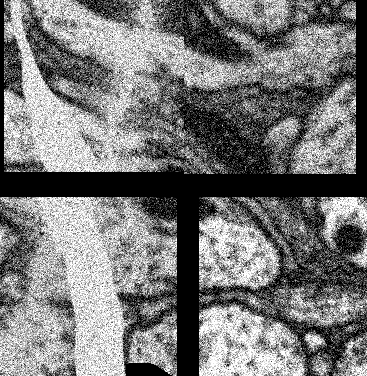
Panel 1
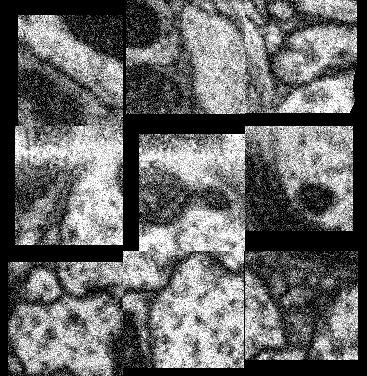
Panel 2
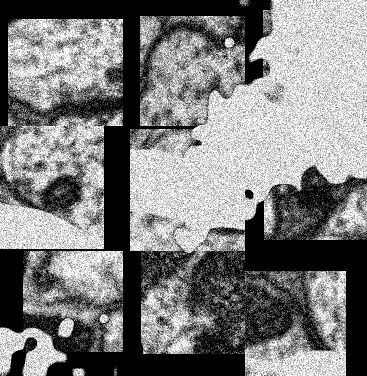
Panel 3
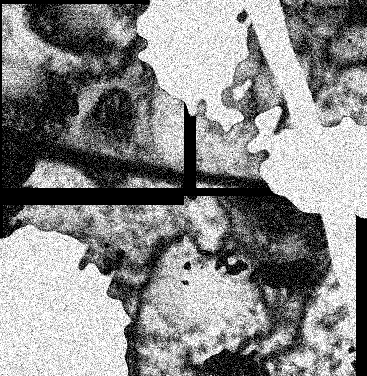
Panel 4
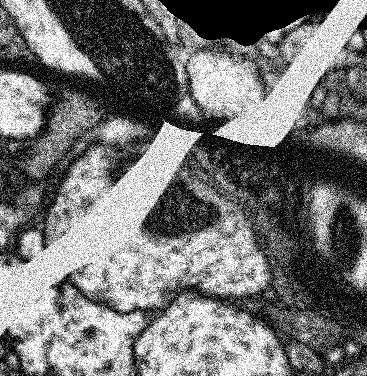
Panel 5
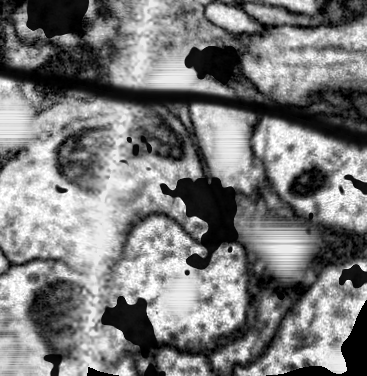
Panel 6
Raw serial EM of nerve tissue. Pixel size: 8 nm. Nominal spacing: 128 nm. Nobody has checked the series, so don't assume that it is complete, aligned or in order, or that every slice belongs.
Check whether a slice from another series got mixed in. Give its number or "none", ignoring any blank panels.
none

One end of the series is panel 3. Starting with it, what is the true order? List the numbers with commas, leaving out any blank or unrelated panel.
3, 6, 4, 2, 5, 1

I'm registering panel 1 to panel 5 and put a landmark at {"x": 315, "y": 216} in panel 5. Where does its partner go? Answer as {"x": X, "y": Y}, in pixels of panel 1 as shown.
{"x": 322, "y": 220}

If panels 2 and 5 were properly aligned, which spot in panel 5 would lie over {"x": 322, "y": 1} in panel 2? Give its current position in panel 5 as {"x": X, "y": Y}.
{"x": 364, "y": 91}

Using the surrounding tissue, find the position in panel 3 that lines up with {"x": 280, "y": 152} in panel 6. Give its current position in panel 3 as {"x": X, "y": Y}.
{"x": 27, "y": 165}

